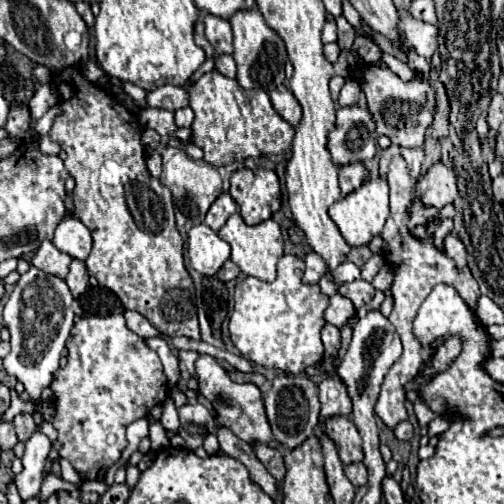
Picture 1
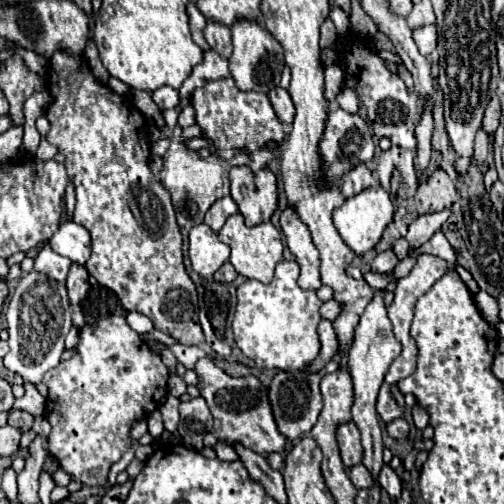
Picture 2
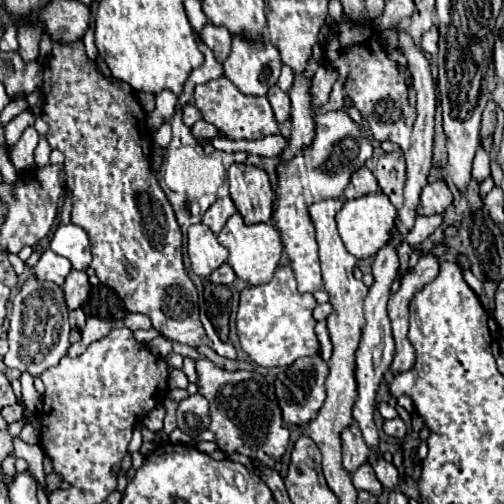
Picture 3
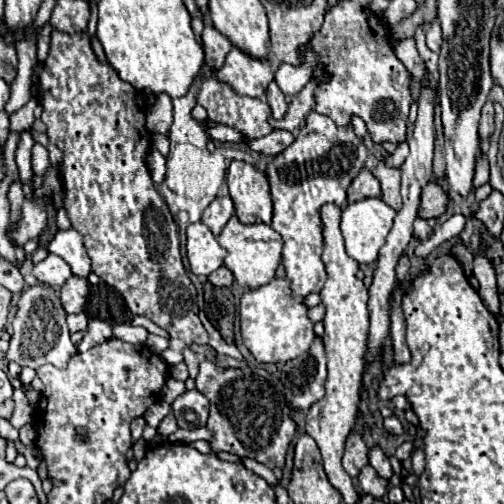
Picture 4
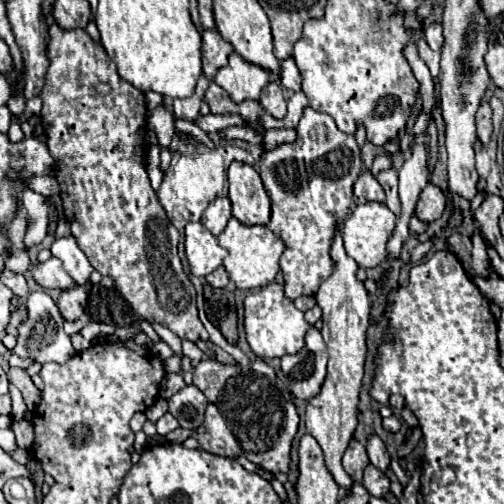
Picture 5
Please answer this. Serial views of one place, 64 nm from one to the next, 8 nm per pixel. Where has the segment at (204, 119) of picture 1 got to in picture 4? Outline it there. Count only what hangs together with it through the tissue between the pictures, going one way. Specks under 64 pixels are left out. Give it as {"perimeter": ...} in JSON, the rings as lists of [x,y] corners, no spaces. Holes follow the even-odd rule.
{"perimeter":[[[206,78],[198,104],[208,110],[208,120],[234,126],[248,138],[262,138],[274,128],[268,124],[270,108],[260,98],[236,96],[228,84],[220,84],[216,78]]]}

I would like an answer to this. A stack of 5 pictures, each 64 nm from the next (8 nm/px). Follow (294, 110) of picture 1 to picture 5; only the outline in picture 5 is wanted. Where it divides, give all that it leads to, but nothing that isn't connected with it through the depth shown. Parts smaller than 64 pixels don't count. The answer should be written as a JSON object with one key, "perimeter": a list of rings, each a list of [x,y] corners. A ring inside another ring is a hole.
{"perimeter":[[[270,82],[266,86],[266,94],[262,92],[260,94],[260,104],[262,108],[274,116],[274,118],[284,118],[286,114],[286,100],[284,100],[284,94],[282,94],[282,88],[278,82]]]}

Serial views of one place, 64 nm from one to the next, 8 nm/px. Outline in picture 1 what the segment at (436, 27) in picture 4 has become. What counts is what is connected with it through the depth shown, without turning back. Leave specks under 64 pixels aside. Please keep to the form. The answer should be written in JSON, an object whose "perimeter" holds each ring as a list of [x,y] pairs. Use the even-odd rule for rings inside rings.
{"perimeter":[[[400,14],[400,30],[404,34],[404,44],[412,46],[416,50],[418,56],[424,56],[426,60],[430,60],[430,56],[436,52],[438,42],[438,28],[420,20],[410,18],[410,14]]]}

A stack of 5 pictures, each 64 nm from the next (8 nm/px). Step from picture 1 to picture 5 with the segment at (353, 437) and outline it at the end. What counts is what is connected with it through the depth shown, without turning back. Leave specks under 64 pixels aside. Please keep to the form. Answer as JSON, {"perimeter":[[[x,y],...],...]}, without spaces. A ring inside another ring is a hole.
{"perimeter":[[[352,440],[348,444],[348,450],[346,450],[342,462],[344,462],[344,470],[352,476],[352,480],[362,482],[362,472],[370,464],[370,460],[368,460],[366,448],[358,440]]]}

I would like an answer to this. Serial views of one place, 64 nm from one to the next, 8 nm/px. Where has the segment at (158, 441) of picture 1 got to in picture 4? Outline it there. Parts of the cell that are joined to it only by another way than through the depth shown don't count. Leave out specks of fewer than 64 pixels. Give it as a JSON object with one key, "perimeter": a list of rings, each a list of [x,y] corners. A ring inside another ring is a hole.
{"perimeter":[[[162,400],[162,402],[156,402],[152,408],[148,408],[148,410],[144,412],[144,418],[146,418],[148,426],[152,426],[152,428],[158,428],[160,420],[162,420],[166,414],[170,414],[170,404]]]}

